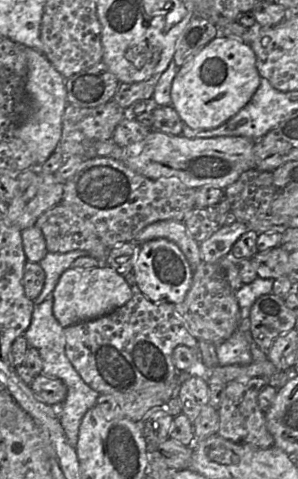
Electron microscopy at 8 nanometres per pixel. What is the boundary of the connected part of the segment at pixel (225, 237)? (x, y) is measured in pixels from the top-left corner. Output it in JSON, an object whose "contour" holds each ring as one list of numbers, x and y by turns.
{"contour":[[242,221,221,227,220,230,199,244,202,262,218,263,221,258,230,254,235,242,247,231,249,231,249,226]]}

